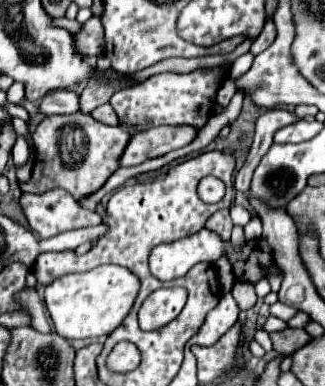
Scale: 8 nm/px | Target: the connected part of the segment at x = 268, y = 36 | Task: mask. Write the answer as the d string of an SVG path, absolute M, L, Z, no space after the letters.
M269 18L267 22L265 22L265 28L263 28L263 32L261 32L261 36L253 42L253 46L251 46L251 54L259 54L259 52L263 52L263 48L269 48L269 44L275 40L275 24L273 24L273 18Z

